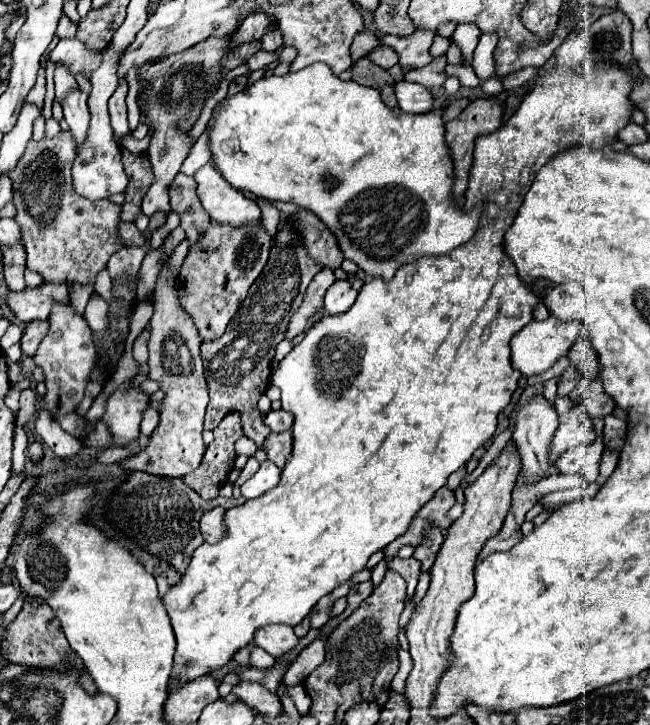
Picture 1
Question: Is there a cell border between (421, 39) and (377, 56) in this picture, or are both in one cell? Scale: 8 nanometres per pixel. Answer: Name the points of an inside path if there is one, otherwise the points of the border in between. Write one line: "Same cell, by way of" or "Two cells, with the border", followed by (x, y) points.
Two cells, with the border (381, 44), (391, 46), (398, 53), (399, 64)

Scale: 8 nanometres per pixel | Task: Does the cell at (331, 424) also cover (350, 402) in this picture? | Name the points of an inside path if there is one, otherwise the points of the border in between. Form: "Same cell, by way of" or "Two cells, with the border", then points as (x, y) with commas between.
Same cell, by way of (341, 414)

